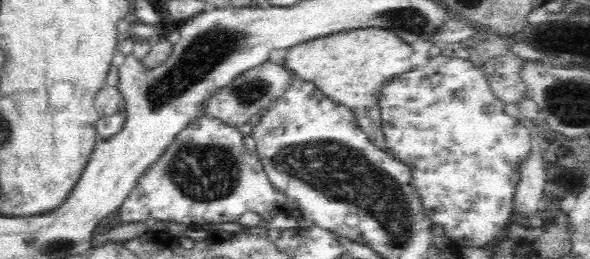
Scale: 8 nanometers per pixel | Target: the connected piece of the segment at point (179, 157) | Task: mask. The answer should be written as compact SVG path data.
M203 114L191 119L173 137L163 154L159 154L159 158L147 166L147 170L135 182L135 188L121 203L118 208L121 225L155 219L162 223L176 222L189 228L202 228L205 224L239 223L240 217L246 212L260 214L262 222L273 219L281 212L286 213L285 197L271 186L258 156L247 153L243 138L238 128L209 115Z

